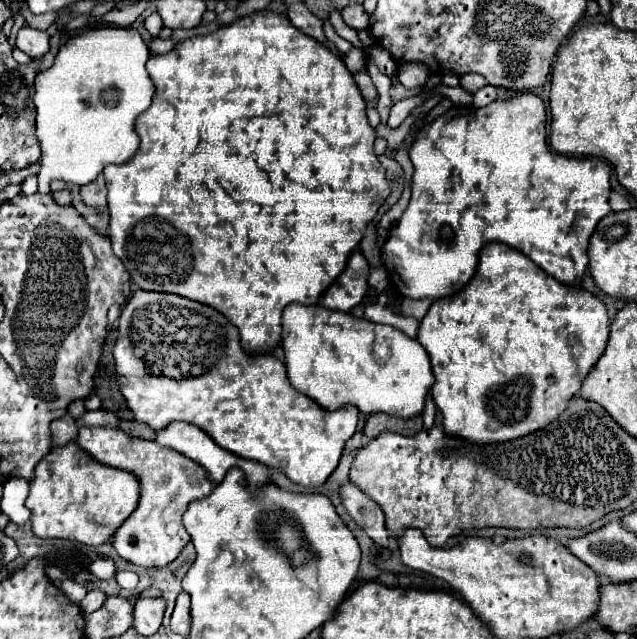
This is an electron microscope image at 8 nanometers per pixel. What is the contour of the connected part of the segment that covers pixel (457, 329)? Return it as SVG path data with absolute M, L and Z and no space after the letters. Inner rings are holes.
M485 243L479 253L479 267L475 271L475 275L471 277L471 281L459 293L441 297L429 307L427 315L421 321L417 341L425 347L425 351L429 353L429 359L431 359L431 367L433 367L433 375L435 375L431 393L433 393L435 405L439 407L439 411L443 415L445 431L451 435L465 437L475 443L499 443L499 441L517 439L525 433L533 433L541 427L549 425L551 421L555 421L567 409L569 399L581 389L581 383L583 383L585 375L589 373L589 369L603 355L607 337L609 337L609 315L607 315L607 307L603 305L603 301L597 295L593 295L581 287L571 287L571 285L559 283L557 279L553 279L545 271L541 271L529 257L511 249L505 243Z

